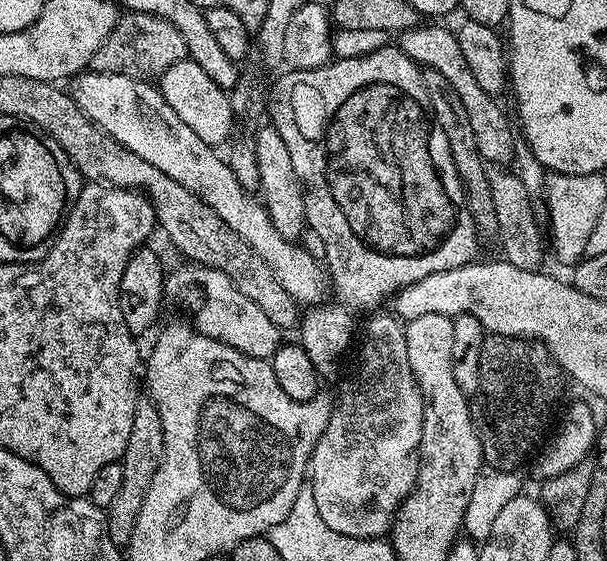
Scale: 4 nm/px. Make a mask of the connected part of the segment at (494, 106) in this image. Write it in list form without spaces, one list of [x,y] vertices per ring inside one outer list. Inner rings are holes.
[[[435,22],[428,24],[431,24],[428,28],[420,26],[398,33],[397,47],[414,64],[437,70],[449,82],[449,86],[457,90],[457,98],[461,98],[462,104],[465,105],[465,114],[469,114],[469,126],[473,126],[473,134],[477,138],[477,150],[483,161],[491,166],[510,165],[517,143],[517,132],[513,127],[512,117],[511,120],[507,117],[506,110],[499,105],[500,101],[496,97],[485,94],[485,90],[481,90],[481,85],[475,81],[464,56],[461,55],[461,46],[457,46],[455,32],[452,29],[438,28],[435,25],[438,23]]]

